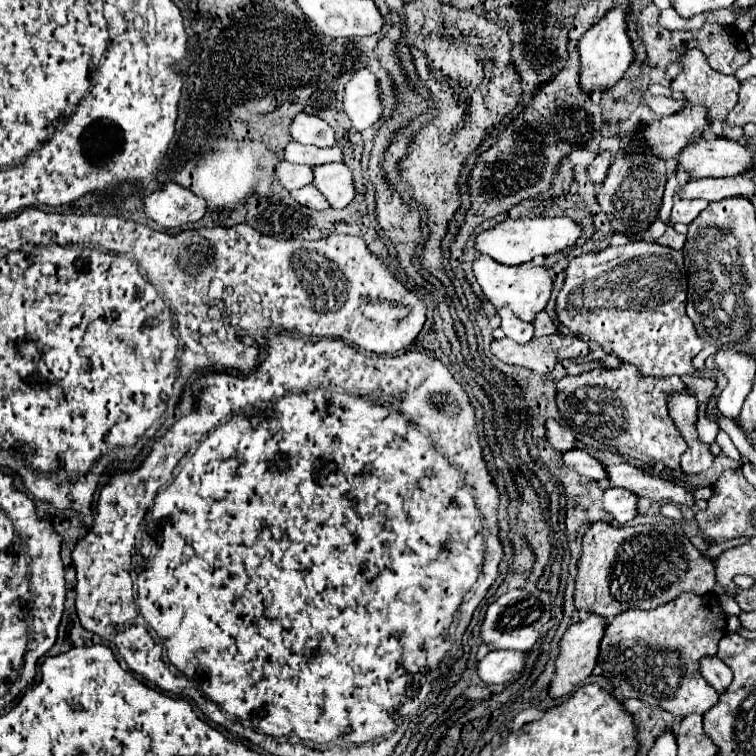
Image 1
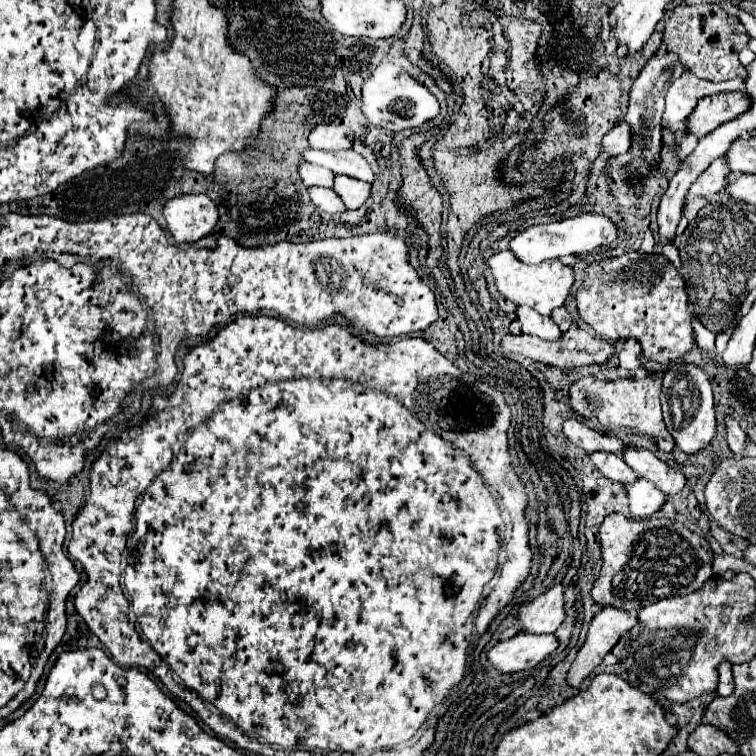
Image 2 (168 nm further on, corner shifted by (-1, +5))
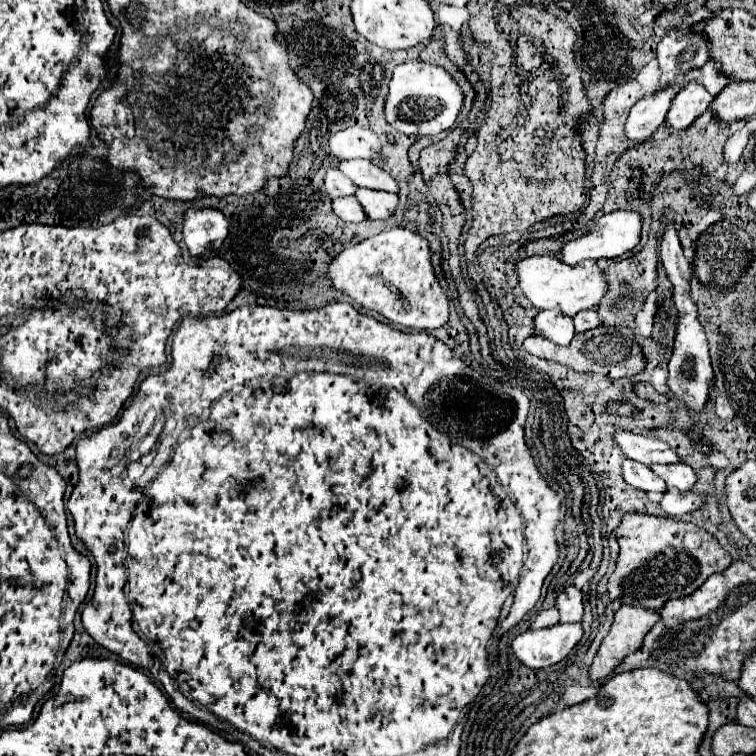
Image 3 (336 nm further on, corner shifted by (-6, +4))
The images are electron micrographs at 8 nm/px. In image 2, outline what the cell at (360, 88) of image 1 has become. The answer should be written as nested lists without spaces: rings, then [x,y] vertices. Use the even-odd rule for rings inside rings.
[[[381,63],[379,67],[375,67],[375,71],[363,83],[361,101],[363,101],[361,111],[367,117],[367,121],[379,129],[389,129],[389,131],[419,127],[425,121],[437,117],[439,113],[437,99],[423,85],[411,79],[407,71],[403,71],[393,63]]]

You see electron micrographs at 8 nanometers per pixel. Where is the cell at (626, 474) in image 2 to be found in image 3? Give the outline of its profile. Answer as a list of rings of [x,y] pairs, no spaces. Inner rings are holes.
[[[624,460],[624,480],[630,486],[644,490],[644,492],[646,492],[646,488],[648,488],[648,492],[658,492],[658,494],[664,494],[668,490],[668,486],[662,478],[658,478],[648,466],[634,462],[634,460]]]

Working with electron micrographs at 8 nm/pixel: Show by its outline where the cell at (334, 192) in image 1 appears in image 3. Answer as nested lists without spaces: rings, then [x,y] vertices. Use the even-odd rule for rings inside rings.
[[[358,188],[356,198],[360,200],[362,208],[368,212],[372,220],[386,220],[394,216],[398,206],[398,196],[392,196],[388,192],[372,192],[366,188]]]

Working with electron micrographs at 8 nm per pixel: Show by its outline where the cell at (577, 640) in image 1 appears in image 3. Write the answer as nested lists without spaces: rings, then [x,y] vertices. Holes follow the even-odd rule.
[[[620,606],[610,634],[604,638],[592,668],[590,668],[590,678],[600,680],[606,678],[622,660],[640,650],[642,640],[656,622],[660,620],[660,612],[646,610],[640,606]]]

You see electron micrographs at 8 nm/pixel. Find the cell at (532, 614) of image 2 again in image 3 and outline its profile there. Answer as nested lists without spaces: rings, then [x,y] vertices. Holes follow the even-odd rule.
[[[566,586],[562,594],[558,596],[558,610],[560,610],[560,622],[580,622],[584,614],[582,604],[582,592],[576,586]]]

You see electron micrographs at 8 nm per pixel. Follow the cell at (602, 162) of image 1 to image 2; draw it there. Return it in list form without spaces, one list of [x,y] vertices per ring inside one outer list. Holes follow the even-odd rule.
[[[619,123],[603,137],[603,151],[609,153],[611,157],[627,153],[629,145],[631,145],[631,129],[627,127],[627,123]]]

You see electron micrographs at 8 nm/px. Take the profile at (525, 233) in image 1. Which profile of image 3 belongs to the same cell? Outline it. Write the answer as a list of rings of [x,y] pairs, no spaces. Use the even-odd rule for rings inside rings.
[[[614,210],[600,218],[600,228],[594,228],[586,236],[564,244],[560,252],[560,260],[564,260],[570,266],[576,266],[584,260],[620,258],[636,248],[636,244],[640,242],[640,232],[642,232],[642,216],[638,210]]]

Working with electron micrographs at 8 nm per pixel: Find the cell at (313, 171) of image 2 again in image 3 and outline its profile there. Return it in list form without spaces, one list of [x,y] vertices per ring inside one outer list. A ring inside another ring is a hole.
[[[338,168],[328,170],[326,178],[324,178],[326,190],[332,198],[340,198],[340,196],[354,196],[356,194],[356,184],[352,184],[352,180],[348,180],[348,176],[344,176]]]

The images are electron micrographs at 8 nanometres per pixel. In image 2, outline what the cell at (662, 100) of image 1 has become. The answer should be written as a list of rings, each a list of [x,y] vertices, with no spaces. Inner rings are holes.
[[[685,71],[679,81],[673,81],[671,87],[667,89],[667,107],[663,113],[663,119],[675,127],[687,119],[687,115],[695,109],[697,99],[713,93],[723,93],[723,91],[743,91],[745,87],[744,79],[723,81],[723,83],[713,83],[713,81],[703,81],[691,71]]]

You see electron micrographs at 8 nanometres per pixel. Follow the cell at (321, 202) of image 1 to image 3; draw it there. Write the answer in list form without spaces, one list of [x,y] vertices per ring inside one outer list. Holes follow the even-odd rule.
[[[354,196],[332,200],[332,208],[334,208],[336,216],[340,216],[344,222],[362,222],[368,218],[364,208],[360,206],[360,202]]]

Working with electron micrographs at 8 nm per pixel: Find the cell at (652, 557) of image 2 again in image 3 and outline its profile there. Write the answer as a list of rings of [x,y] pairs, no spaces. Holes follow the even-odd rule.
[[[626,512],[616,530],[616,540],[620,544],[620,554],[618,554],[616,570],[608,580],[608,596],[612,600],[620,600],[622,604],[636,604],[648,610],[660,610],[670,598],[682,598],[692,594],[702,586],[702,582],[710,574],[728,568],[732,562],[732,556],[704,528],[698,528],[696,524],[682,522],[682,520],[664,518],[664,516]]]

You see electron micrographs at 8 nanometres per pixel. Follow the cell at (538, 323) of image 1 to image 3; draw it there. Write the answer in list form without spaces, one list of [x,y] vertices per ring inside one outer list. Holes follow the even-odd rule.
[[[592,308],[592,310],[584,310],[584,312],[576,314],[574,324],[576,324],[576,332],[586,332],[590,328],[596,328],[600,324],[598,322],[598,312]]]

